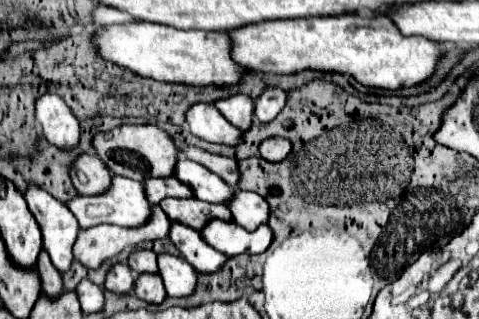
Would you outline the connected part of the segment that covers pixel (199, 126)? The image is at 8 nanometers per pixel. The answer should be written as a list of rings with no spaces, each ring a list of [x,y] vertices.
[[[196,103],[194,107],[190,107],[190,113],[186,113],[186,123],[192,135],[208,143],[236,147],[242,141],[242,131],[226,121],[226,117],[214,105]]]

